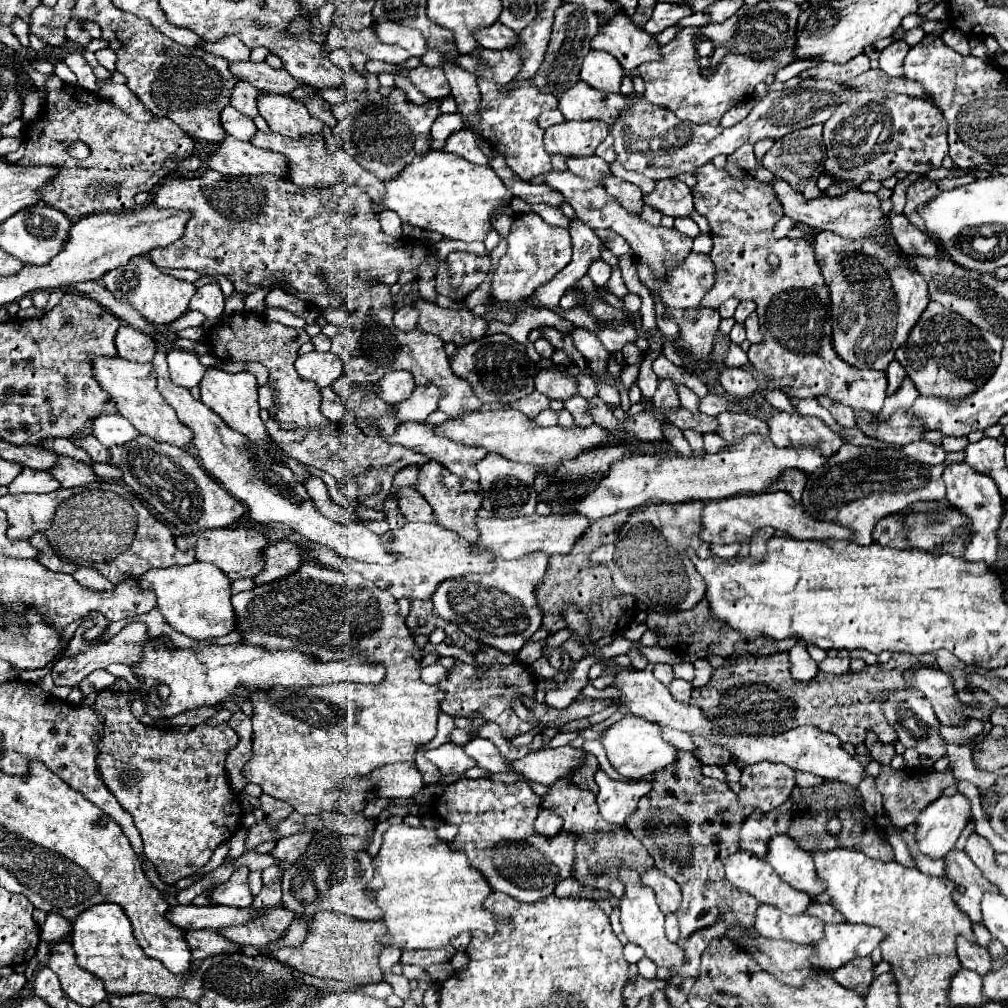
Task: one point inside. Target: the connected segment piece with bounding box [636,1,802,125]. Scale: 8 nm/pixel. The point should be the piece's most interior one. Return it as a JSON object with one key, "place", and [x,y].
{"place":[759,39]}

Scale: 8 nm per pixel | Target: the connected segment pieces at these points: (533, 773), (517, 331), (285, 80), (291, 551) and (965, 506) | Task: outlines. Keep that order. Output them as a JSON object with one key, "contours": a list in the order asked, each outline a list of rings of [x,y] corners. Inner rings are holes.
{"contours":[[[[564,745],[556,749],[540,749],[514,761],[506,759],[506,765],[512,773],[518,773],[528,781],[552,785],[556,779],[568,777],[574,771],[574,767],[580,765],[582,753],[584,749]]],[[[531,307],[522,311],[512,324],[496,320],[490,321],[486,335],[506,333],[514,341],[523,345],[530,360],[537,364],[542,360],[542,357],[535,350],[534,344],[528,340],[528,335],[534,328],[543,325],[554,327],[564,333],[569,333],[574,328],[570,321],[559,317],[552,310]]],[[[236,61],[230,63],[230,71],[240,79],[252,83],[260,91],[274,91],[274,93],[290,93],[300,85],[286,69],[272,69],[268,63],[256,61]]],[[[278,541],[268,543],[266,551],[262,551],[264,567],[258,577],[254,577],[254,585],[270,583],[280,577],[286,577],[288,573],[294,573],[302,563],[302,549],[290,541]]],[[[950,463],[944,469],[944,481],[946,481],[946,499],[958,507],[968,519],[972,521],[974,537],[966,549],[964,559],[966,561],[984,561],[988,567],[996,563],[996,553],[998,553],[998,539],[996,531],[1004,513],[1004,499],[998,493],[998,487],[994,485],[992,477],[986,477],[982,473],[972,471],[966,463]]]]}

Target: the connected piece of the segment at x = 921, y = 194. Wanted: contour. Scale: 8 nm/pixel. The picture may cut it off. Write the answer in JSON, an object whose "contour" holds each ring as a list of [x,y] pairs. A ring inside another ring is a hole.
{"contour":[[[920,177],[920,179],[916,179],[910,187],[908,187],[908,191],[906,191],[906,207],[904,207],[904,215],[918,227],[918,229],[924,229],[924,221],[922,219],[918,219],[918,215],[916,215],[916,207],[920,205],[920,203],[924,203],[926,199],[930,199],[930,195],[934,195],[932,193],[932,187],[934,187],[934,193],[938,193],[938,185],[934,183],[934,181],[930,181],[930,179],[926,179],[926,177]]]}

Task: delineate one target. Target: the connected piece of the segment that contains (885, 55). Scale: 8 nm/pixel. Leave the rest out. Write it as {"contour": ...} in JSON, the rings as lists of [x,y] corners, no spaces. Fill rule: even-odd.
{"contour":[[[894,41],[880,53],[880,69],[890,77],[902,77],[902,61],[908,53],[908,45],[904,41]]]}

